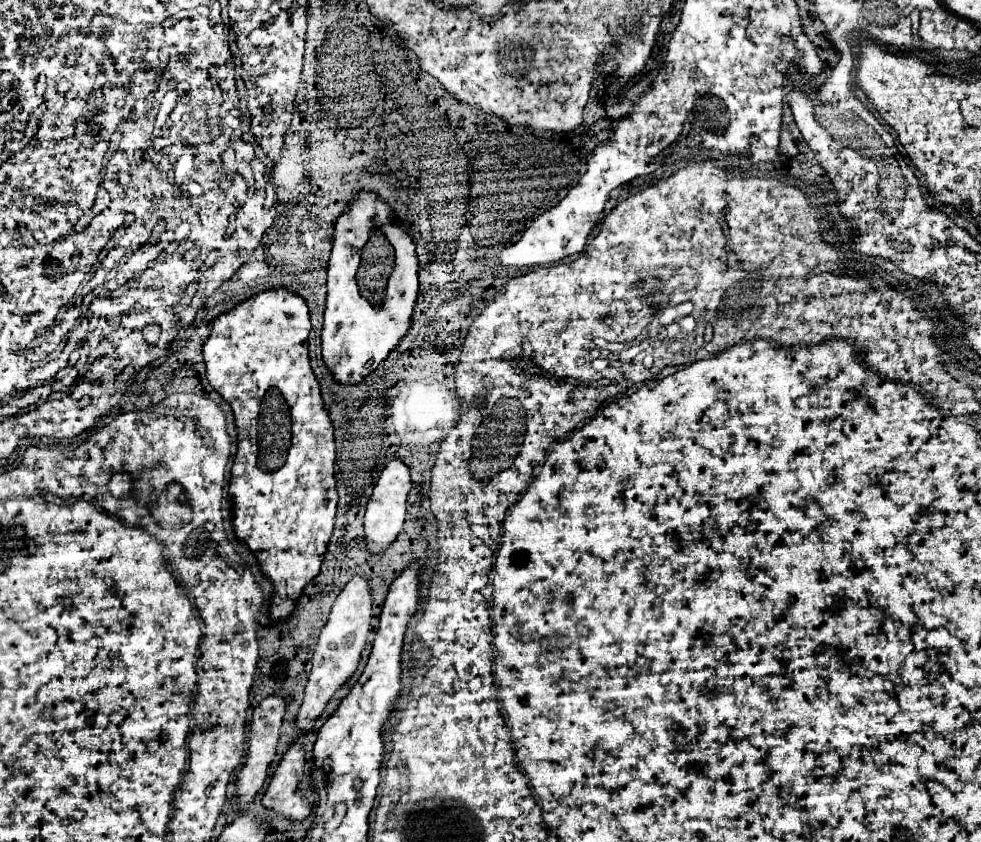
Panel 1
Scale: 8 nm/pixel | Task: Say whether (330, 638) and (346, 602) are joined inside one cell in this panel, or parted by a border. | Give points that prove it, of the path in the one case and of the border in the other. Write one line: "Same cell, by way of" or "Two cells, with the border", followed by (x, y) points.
Same cell, by way of (341, 620)

